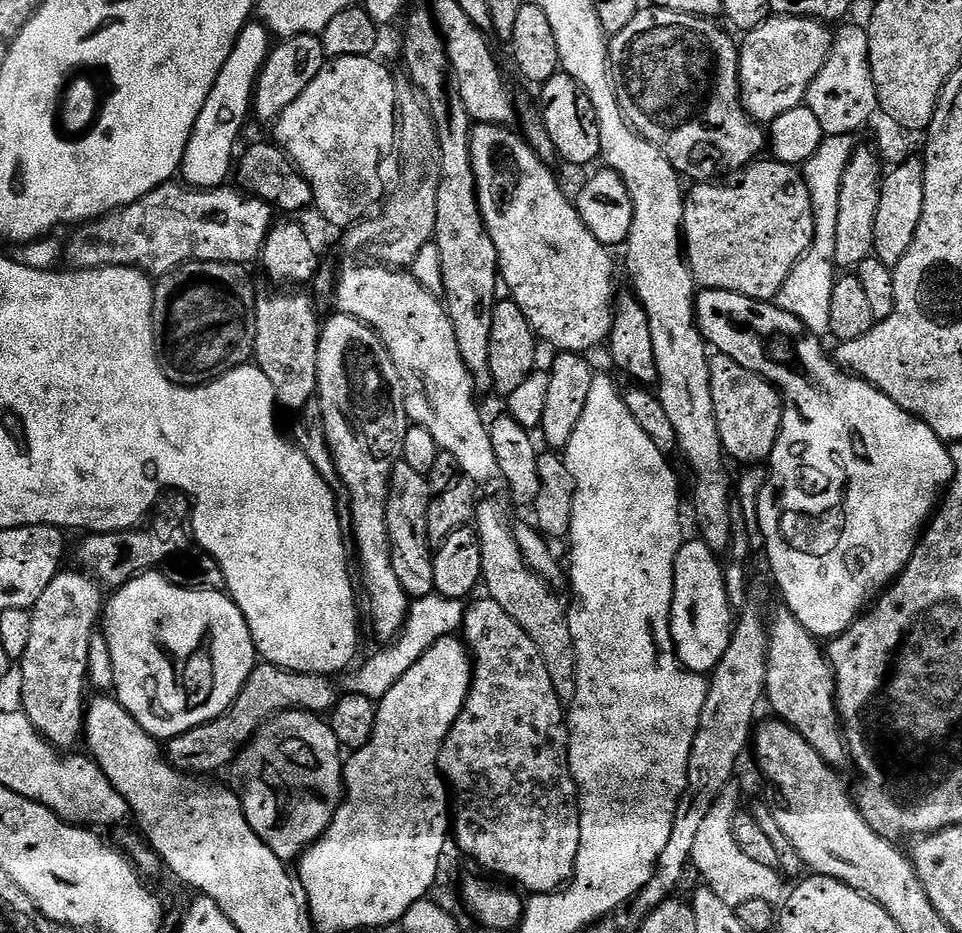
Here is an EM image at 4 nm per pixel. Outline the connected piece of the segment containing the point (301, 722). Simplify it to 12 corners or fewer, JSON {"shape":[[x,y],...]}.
{"shape":[[285,712],[240,753],[246,818],[285,862],[344,799],[327,719]]}

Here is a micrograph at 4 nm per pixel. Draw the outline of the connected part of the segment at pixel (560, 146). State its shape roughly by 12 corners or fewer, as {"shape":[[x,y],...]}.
{"shape":[[562,70],[543,81],[538,111],[568,164],[601,159],[590,94]]}

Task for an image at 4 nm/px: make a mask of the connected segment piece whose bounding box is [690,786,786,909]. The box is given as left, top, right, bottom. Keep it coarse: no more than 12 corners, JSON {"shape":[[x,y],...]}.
{"shape":[[724,788],[698,829],[691,867],[726,906],[779,905],[785,881],[732,837],[741,807]]}

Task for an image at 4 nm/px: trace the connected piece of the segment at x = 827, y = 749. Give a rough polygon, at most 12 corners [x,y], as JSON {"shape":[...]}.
{"shape":[[794,613],[770,616],[766,700],[827,764],[850,757],[836,673]]}

